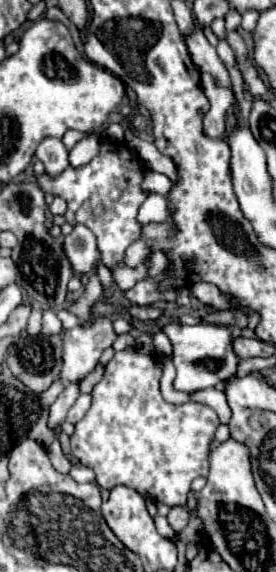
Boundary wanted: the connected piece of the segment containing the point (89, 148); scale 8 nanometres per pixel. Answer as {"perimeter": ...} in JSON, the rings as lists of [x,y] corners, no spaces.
{"perimeter":[[[88,134],[86,138],[82,138],[72,150],[70,150],[70,164],[72,166],[82,166],[86,162],[90,162],[100,148],[100,138],[98,134]]]}

